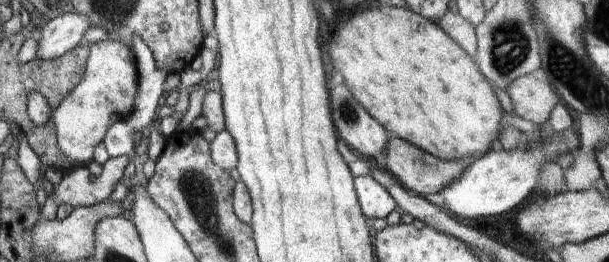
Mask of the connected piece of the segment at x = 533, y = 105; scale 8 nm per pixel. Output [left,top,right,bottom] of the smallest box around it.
[506,74,559,125]

